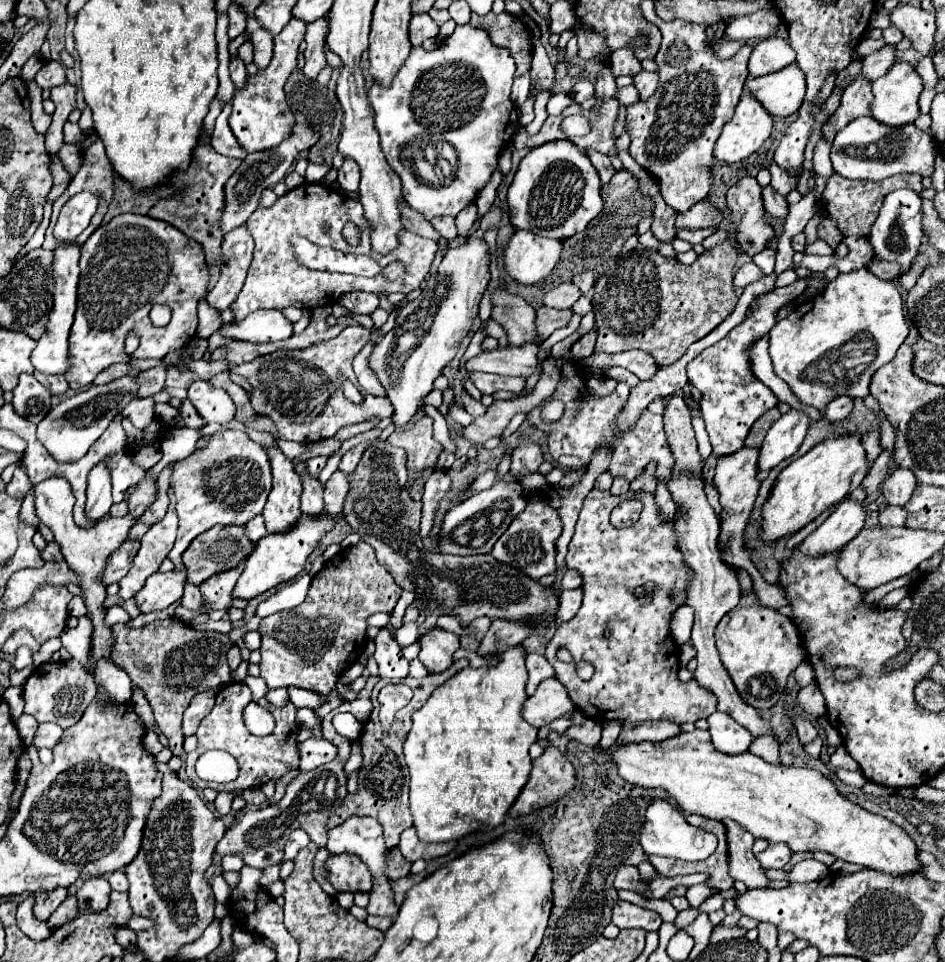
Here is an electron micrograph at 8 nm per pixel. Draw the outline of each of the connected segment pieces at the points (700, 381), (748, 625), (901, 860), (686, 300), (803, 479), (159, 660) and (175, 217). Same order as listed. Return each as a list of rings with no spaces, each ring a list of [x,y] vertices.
[[[798,279],[798,281],[794,281],[788,287],[774,289],[768,295],[760,297],[758,299],[760,301],[758,309],[748,319],[744,319],[722,341],[710,345],[700,355],[696,355],[692,359],[692,363],[688,363],[688,367],[686,367],[688,379],[702,393],[700,411],[704,415],[706,433],[710,437],[712,453],[716,457],[732,455],[738,449],[742,449],[744,447],[744,439],[746,439],[752,423],[760,415],[764,415],[768,409],[772,409],[772,407],[778,405],[776,395],[772,395],[772,391],[768,387],[764,387],[764,383],[760,383],[752,375],[752,371],[748,367],[748,353],[746,353],[746,349],[748,349],[748,343],[754,343],[756,337],[768,333],[774,327],[778,309],[782,305],[794,301],[796,297],[800,297],[806,291],[806,287],[808,287],[808,279]]]
[[[736,607],[716,627],[716,649],[720,661],[740,697],[756,709],[770,709],[778,703],[786,689],[788,675],[806,657],[806,649],[800,643],[796,625],[770,607]]]
[[[694,729],[692,733],[680,733],[660,743],[634,743],[632,747],[610,747],[608,755],[616,761],[620,775],[628,783],[646,789],[658,787],[668,791],[686,813],[696,813],[710,819],[732,819],[740,823],[744,829],[748,829],[754,837],[766,839],[768,843],[786,843],[794,853],[826,851],[846,863],[856,863],[864,869],[884,871],[894,877],[922,873],[918,849],[902,827],[888,821],[886,817],[868,813],[866,809],[850,803],[836,791],[830,779],[826,779],[822,773],[814,769],[800,769],[794,765],[770,765],[764,763],[764,759],[752,755],[750,751],[742,755],[724,755],[714,749],[710,733],[702,729]]]
[[[726,239],[718,243],[714,249],[698,255],[698,259],[692,265],[682,265],[674,257],[664,257],[658,251],[650,249],[634,249],[630,253],[622,253],[620,257],[616,257],[594,285],[592,311],[596,315],[596,333],[598,333],[594,351],[612,355],[630,349],[642,349],[650,353],[660,367],[680,359],[680,355],[684,355],[684,351],[694,341],[706,337],[734,311],[738,303],[734,286],[744,289],[764,276],[761,269],[750,261],[735,273],[732,285],[732,269],[736,265],[736,255],[738,251],[734,243]]]
[[[844,435],[844,439],[826,439],[812,447],[806,455],[792,461],[778,475],[768,501],[762,505],[762,531],[764,543],[776,543],[786,535],[800,531],[814,521],[820,513],[840,503],[852,493],[866,477],[866,451],[860,435]]]
[[[170,617],[164,621],[152,621],[152,623],[144,625],[142,629],[132,629],[128,625],[114,625],[112,631],[114,631],[114,639],[116,639],[114,649],[112,649],[112,661],[118,667],[122,667],[124,671],[128,671],[128,677],[132,679],[132,683],[144,691],[150,707],[154,709],[156,723],[170,743],[172,753],[180,755],[182,743],[184,743],[182,713],[186,711],[190,699],[198,693],[204,693],[204,691],[216,689],[216,687],[226,687],[230,683],[230,669],[226,663],[226,653],[232,647],[232,643],[230,643],[228,635],[216,633],[216,631],[194,631],[186,623],[182,623],[178,617]]]
[[[198,143],[192,165],[188,171],[178,173],[176,177],[170,179],[174,187],[180,189],[180,193],[172,199],[164,199],[158,205],[150,209],[150,217],[156,217],[160,221],[166,221],[174,227],[178,227],[182,233],[188,237],[196,239],[204,251],[206,251],[206,263],[208,265],[222,265],[222,241],[224,241],[224,231],[220,229],[220,217],[224,211],[224,185],[232,177],[232,173],[240,167],[240,159],[228,159],[218,155],[210,145]]]

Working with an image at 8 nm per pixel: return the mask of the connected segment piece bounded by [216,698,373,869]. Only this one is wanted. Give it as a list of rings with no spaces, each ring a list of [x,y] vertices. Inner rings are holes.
[[[357,698],[353,701],[345,701],[338,709],[328,713],[322,721],[322,739],[336,745],[336,749],[338,749],[336,759],[330,761],[330,763],[324,763],[322,767],[316,767],[314,771],[300,773],[298,777],[294,777],[286,785],[286,793],[278,803],[268,805],[264,809],[256,809],[256,811],[244,809],[242,813],[238,813],[234,827],[226,831],[224,841],[218,843],[216,853],[218,855],[232,855],[232,853],[242,855],[246,865],[258,867],[258,869],[264,869],[264,867],[270,867],[270,865],[280,865],[288,833],[298,829],[298,827],[308,833],[310,841],[314,841],[318,847],[324,847],[326,837],[328,837],[328,829],[324,827],[324,823],[328,821],[328,815],[332,815],[332,811],[336,811],[336,807],[340,807],[340,803],[344,801],[344,795],[348,795],[346,773],[342,771],[342,767],[350,757],[350,745],[352,745],[346,737],[336,733],[334,725],[332,725],[332,717],[338,713],[351,712],[358,721],[366,722],[372,710],[370,699]]]

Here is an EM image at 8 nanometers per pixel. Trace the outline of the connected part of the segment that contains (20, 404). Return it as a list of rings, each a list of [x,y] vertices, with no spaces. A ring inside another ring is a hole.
[[[20,375],[20,381],[14,389],[14,409],[32,423],[40,423],[50,411],[50,391],[34,379],[34,375]]]

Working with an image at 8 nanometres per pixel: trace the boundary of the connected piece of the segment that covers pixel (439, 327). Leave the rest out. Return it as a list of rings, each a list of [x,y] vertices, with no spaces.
[[[478,237],[466,239],[460,247],[448,249],[438,271],[426,279],[422,295],[408,303],[396,317],[396,325],[374,347],[368,367],[374,371],[392,403],[392,425],[404,429],[422,411],[424,397],[434,389],[436,377],[454,359],[462,339],[478,315],[480,299],[490,281],[488,243]]]

